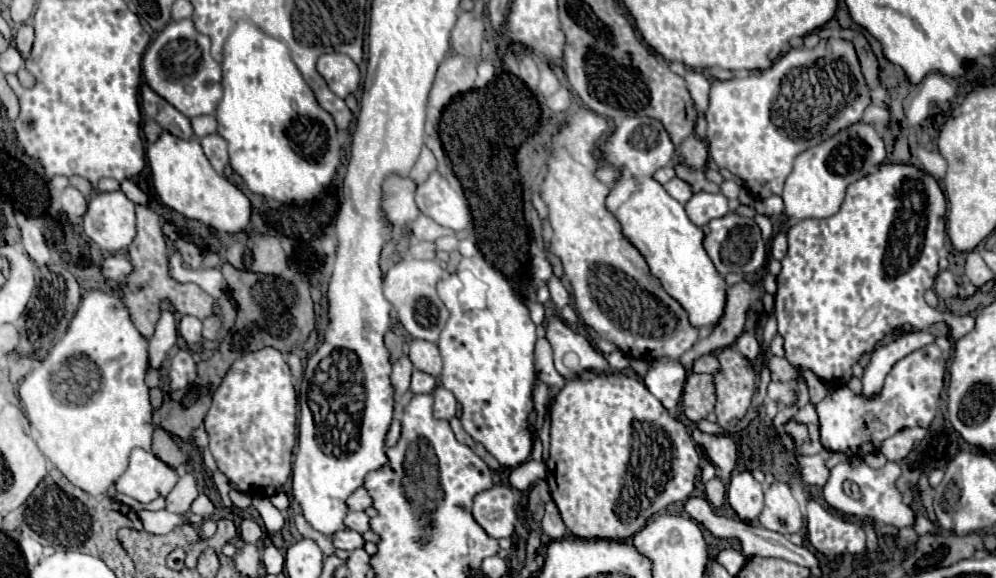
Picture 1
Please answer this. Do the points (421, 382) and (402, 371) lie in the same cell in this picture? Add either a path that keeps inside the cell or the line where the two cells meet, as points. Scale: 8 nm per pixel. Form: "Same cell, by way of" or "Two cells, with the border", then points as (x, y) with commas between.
Two cells, with the border (409, 393), (411, 375), (413, 374), (414, 369)

